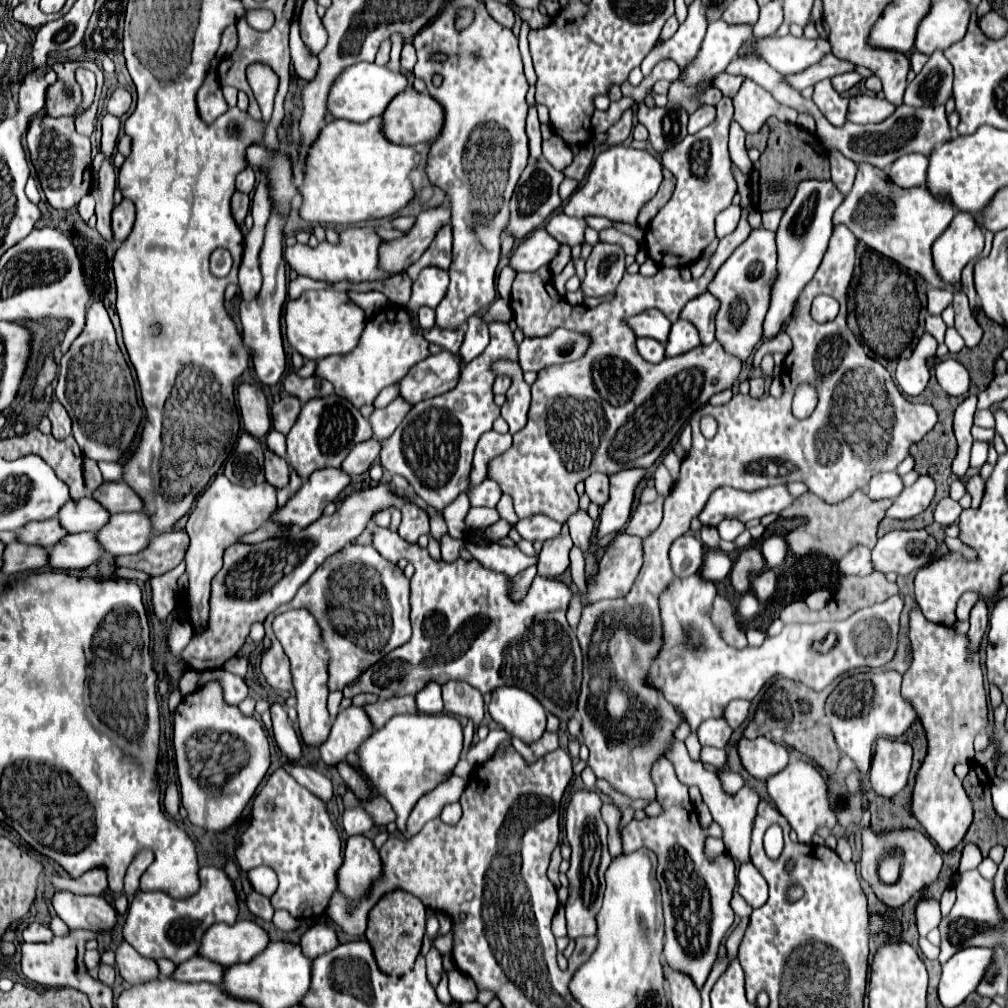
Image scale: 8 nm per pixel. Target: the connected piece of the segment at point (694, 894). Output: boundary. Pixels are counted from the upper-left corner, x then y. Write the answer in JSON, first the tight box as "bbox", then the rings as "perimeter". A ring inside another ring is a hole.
{"bbox":[621,756,737,990],"perimeter":[[[659,756],[653,762],[651,778],[657,792],[657,802],[663,812],[655,818],[633,820],[621,832],[623,854],[639,848],[649,848],[657,856],[655,878],[663,894],[663,916],[665,916],[665,960],[671,970],[687,974],[693,984],[701,990],[711,966],[717,958],[721,940],[733,924],[733,910],[729,906],[733,888],[737,884],[735,864],[729,854],[709,858],[703,850],[711,828],[703,828],[695,806],[689,798],[689,788],[677,780],[673,764]]]}

